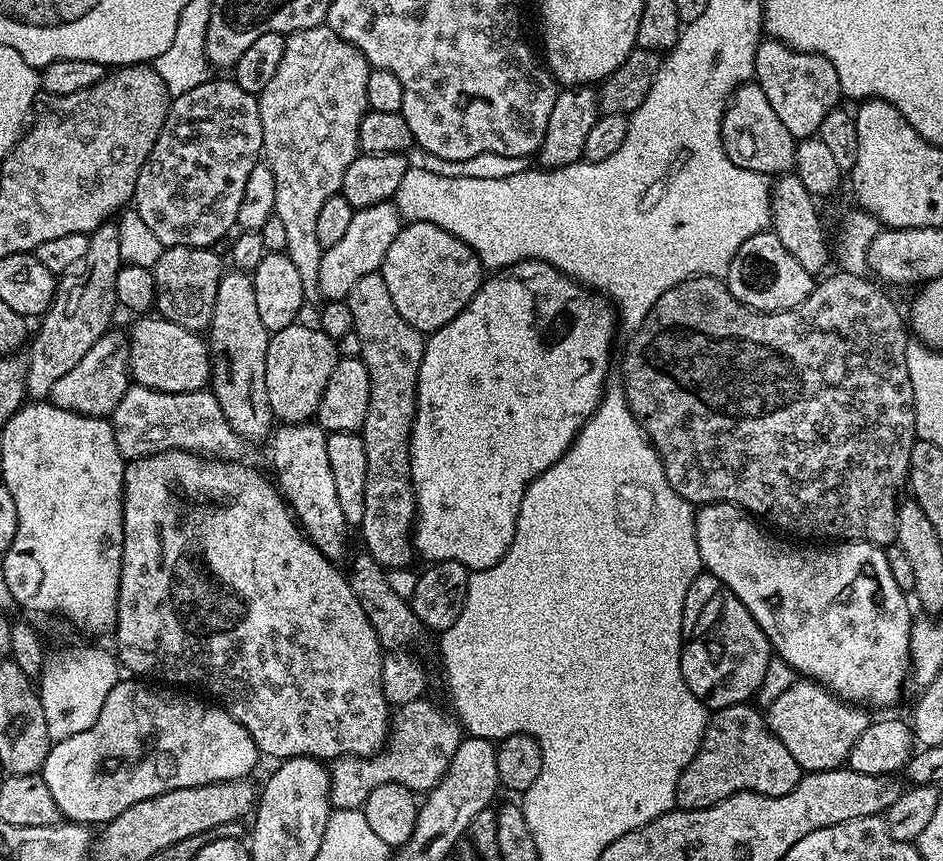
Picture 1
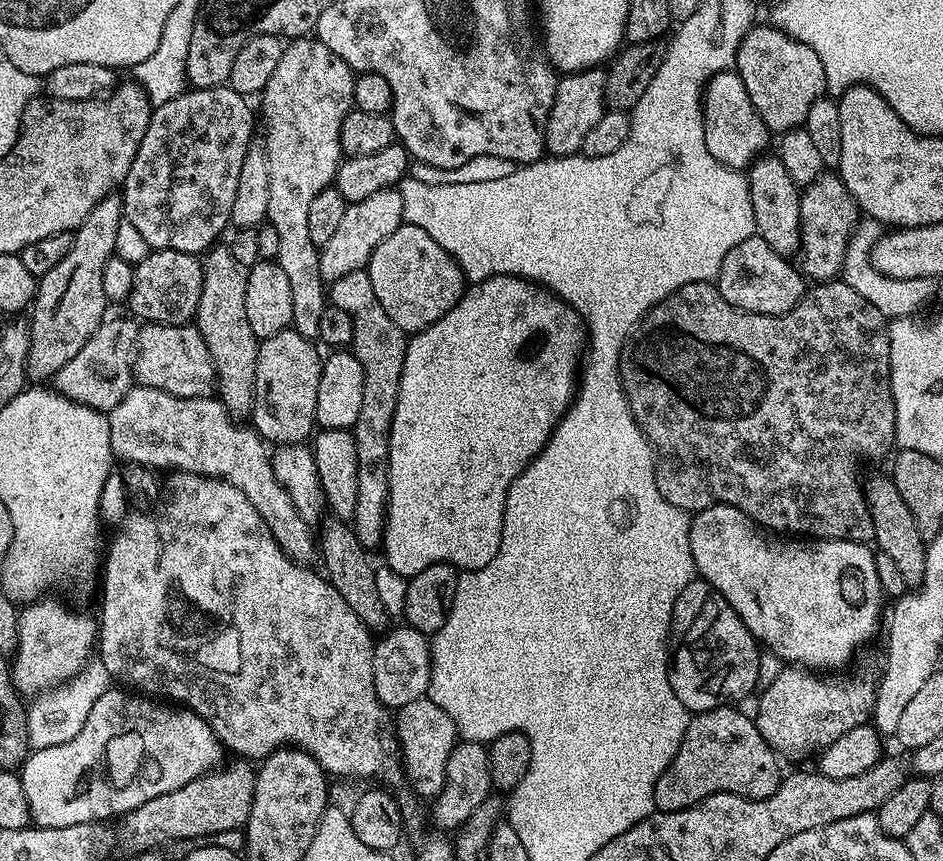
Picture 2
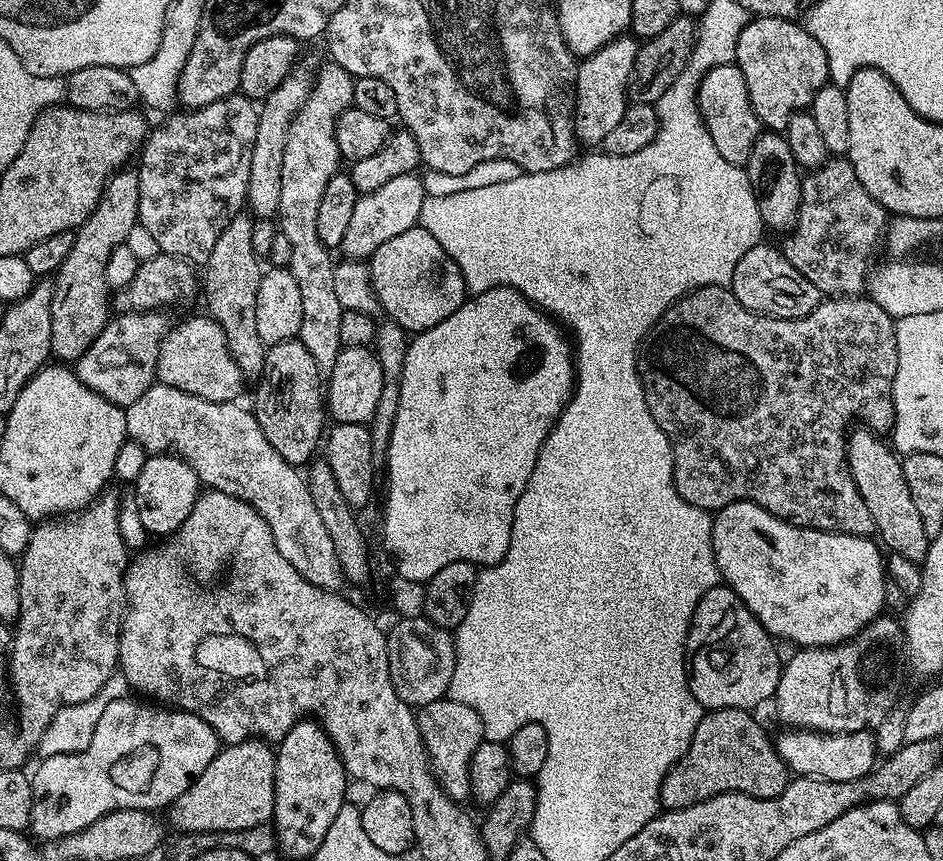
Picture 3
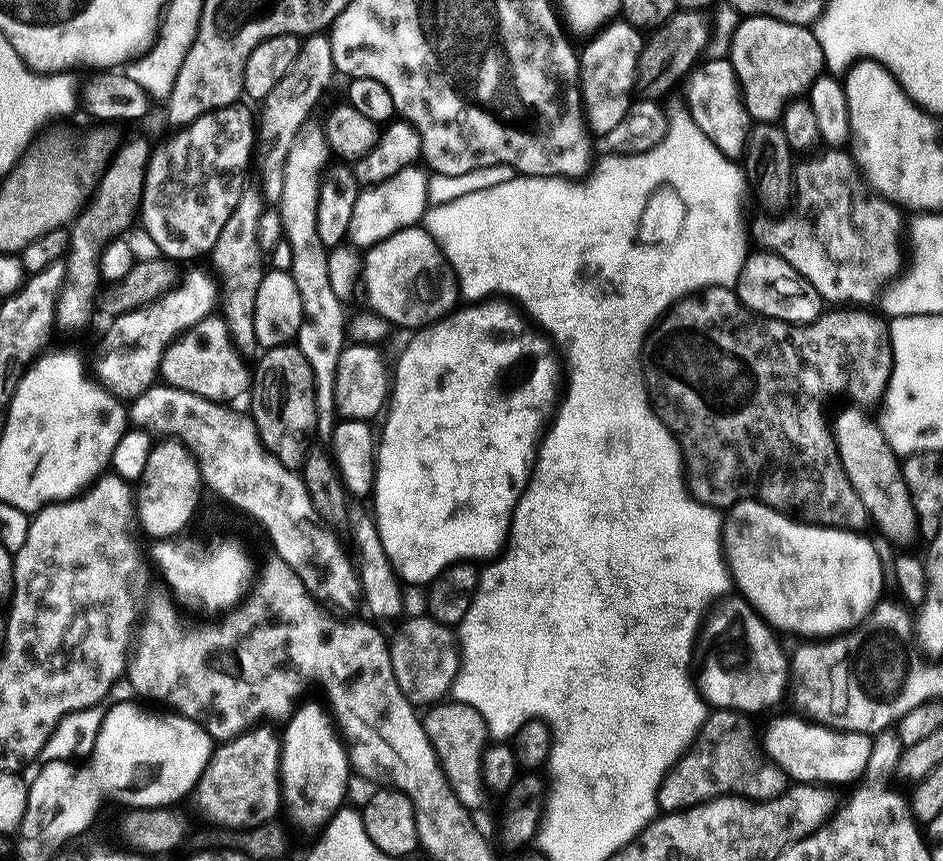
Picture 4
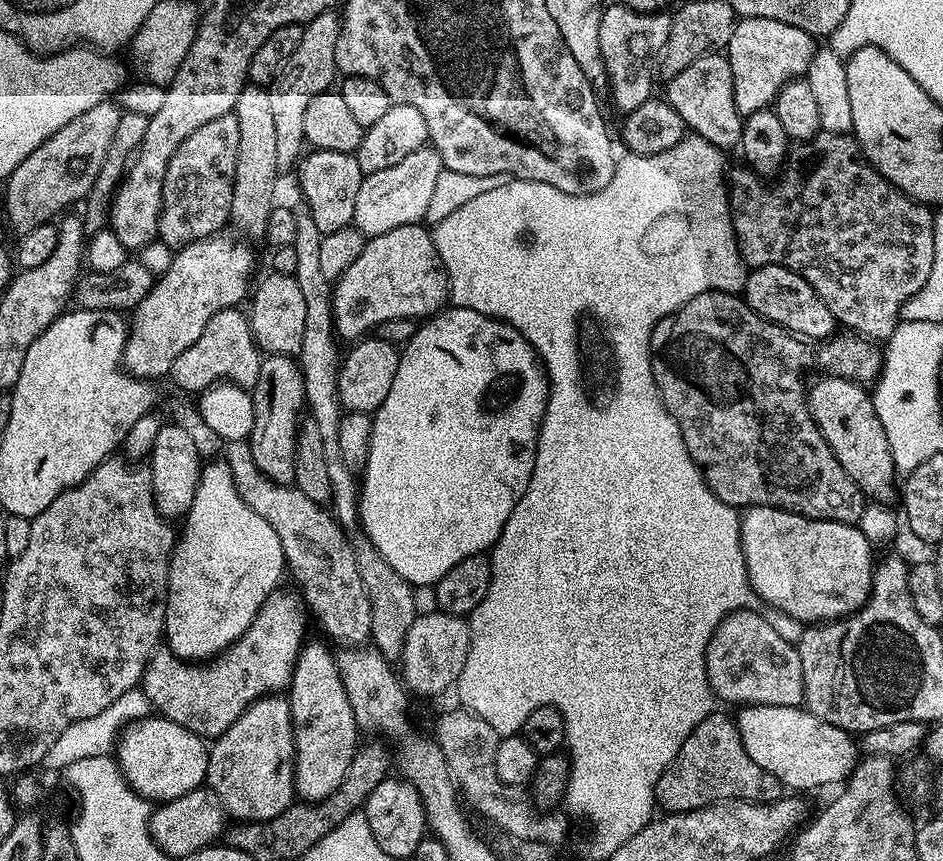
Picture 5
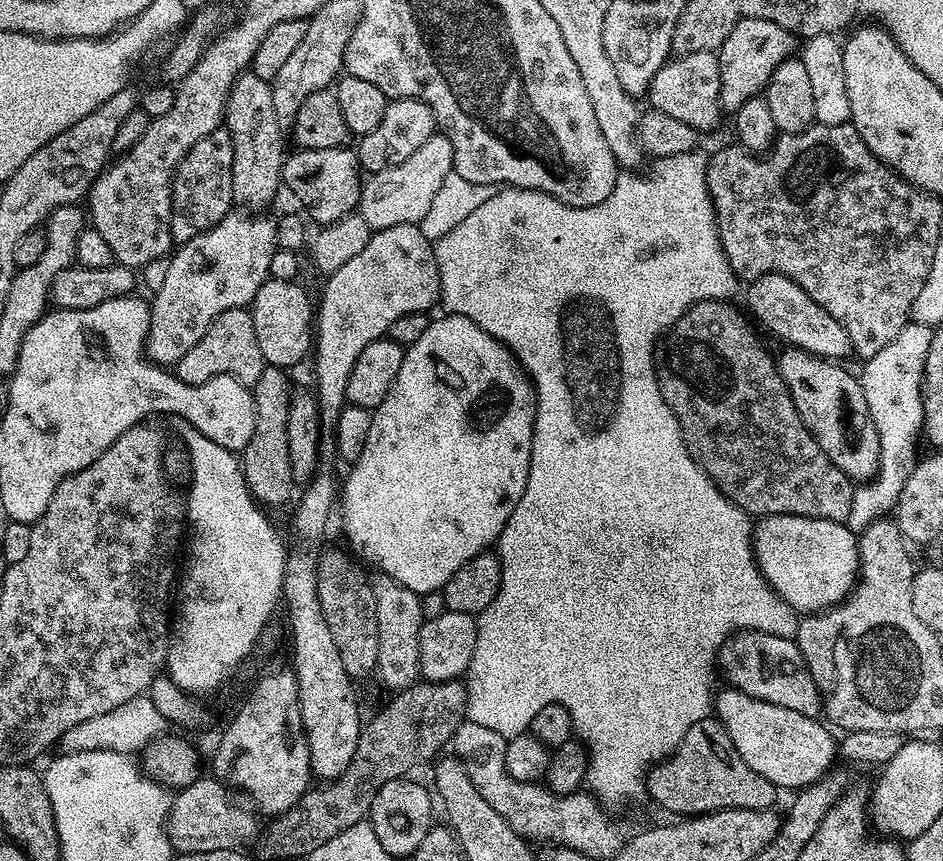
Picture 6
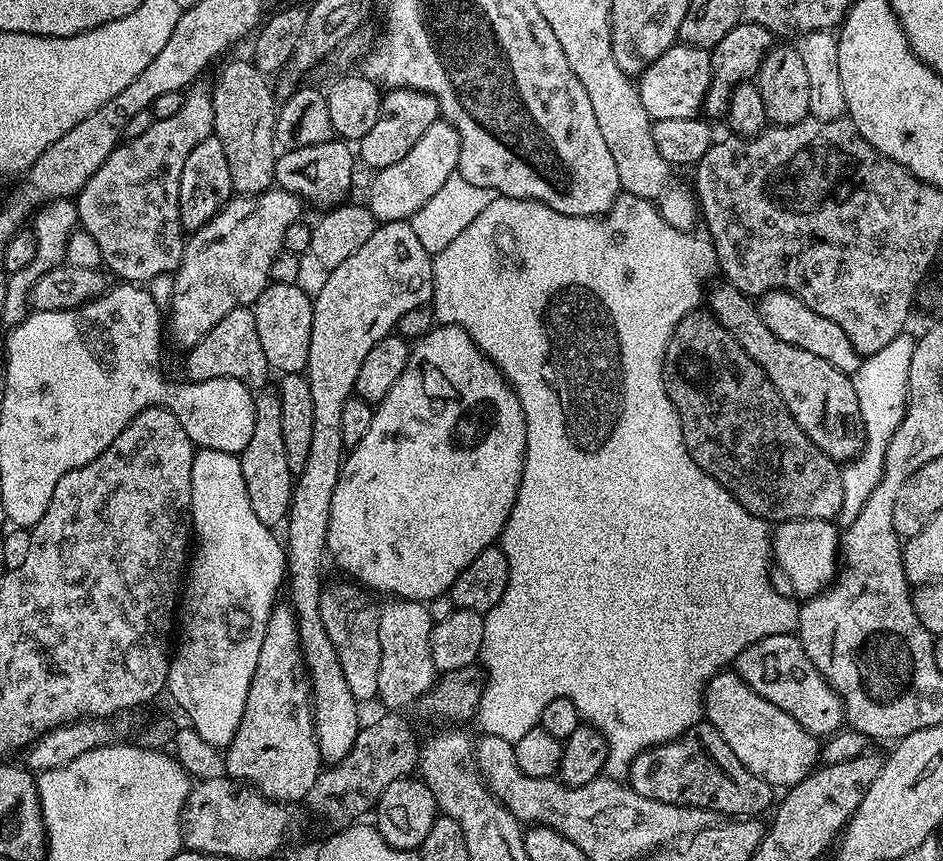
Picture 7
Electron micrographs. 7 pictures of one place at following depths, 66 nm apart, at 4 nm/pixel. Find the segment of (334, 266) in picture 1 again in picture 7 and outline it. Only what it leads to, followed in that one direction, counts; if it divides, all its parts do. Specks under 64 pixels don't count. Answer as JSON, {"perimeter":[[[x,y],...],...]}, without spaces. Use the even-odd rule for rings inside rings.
{"perimeter":[[[441,118],[414,142],[410,154],[402,158],[402,162],[394,162],[394,166],[386,166],[375,173],[372,185],[368,188],[368,200],[366,207],[376,215],[377,221],[387,222],[389,220],[411,221],[412,215],[434,194],[438,194],[442,182],[450,178],[457,171],[456,163],[460,153],[460,139],[447,120]]]}

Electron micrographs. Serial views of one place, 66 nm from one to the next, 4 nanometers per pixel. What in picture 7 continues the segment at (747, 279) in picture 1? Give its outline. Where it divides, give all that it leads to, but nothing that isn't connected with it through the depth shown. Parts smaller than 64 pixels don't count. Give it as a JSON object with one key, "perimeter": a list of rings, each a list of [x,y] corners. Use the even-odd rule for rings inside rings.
{"perimeter":[[[768,292],[759,297],[758,307],[762,322],[782,338],[782,342],[790,342],[790,346],[798,346],[802,350],[810,350],[810,354],[818,354],[818,358],[826,358],[838,370],[855,374],[860,368],[861,354],[854,350],[850,338],[830,318],[822,318],[806,302],[802,302],[792,292]]]}

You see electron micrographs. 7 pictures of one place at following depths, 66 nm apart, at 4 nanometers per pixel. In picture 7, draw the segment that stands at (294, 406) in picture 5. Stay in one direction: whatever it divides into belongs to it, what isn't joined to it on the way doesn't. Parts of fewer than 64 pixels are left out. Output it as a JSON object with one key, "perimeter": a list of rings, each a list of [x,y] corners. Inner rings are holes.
{"perimeter":[[[264,390],[255,397],[256,413],[254,414],[254,434],[250,434],[250,442],[246,442],[243,452],[239,453],[242,478],[246,482],[246,494],[250,498],[250,507],[258,516],[258,522],[269,526],[283,525],[288,508],[292,504],[292,485],[294,474],[286,462],[286,446],[282,446],[282,420],[280,414],[280,397],[275,391]]]}

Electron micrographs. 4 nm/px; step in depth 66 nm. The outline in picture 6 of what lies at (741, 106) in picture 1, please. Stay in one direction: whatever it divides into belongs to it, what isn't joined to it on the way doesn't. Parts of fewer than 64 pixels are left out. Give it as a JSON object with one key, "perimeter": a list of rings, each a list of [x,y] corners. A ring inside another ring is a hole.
{"perimeter":[[[695,52],[661,63],[660,69],[652,75],[652,85],[647,88],[646,96],[655,111],[670,114],[670,118],[679,118],[694,126],[697,132],[707,134],[722,117],[719,55],[716,52]]]}

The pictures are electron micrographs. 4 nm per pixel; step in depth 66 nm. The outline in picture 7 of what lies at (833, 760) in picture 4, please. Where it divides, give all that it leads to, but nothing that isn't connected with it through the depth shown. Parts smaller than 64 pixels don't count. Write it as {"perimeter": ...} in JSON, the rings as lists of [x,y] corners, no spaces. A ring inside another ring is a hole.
{"perimeter":[[[721,670],[708,681],[704,690],[704,716],[726,738],[726,746],[738,754],[738,762],[777,789],[787,790],[802,782],[817,767],[821,750],[817,737],[793,716],[753,692],[735,670]]]}

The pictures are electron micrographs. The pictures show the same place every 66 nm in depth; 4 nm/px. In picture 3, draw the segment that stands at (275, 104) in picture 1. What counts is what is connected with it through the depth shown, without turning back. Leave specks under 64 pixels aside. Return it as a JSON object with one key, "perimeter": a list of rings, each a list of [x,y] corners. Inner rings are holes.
{"perimeter":[[[331,62],[325,64],[321,72],[315,73],[312,92],[304,99],[303,106],[296,111],[296,117],[288,127],[286,150],[282,154],[282,198],[278,213],[278,228],[290,240],[290,262],[287,269],[294,274],[298,282],[298,290],[302,293],[302,326],[298,339],[304,343],[306,350],[310,350],[314,362],[318,362],[321,373],[327,374],[332,371],[342,347],[338,326],[342,326],[342,314],[345,309],[338,302],[338,294],[334,294],[336,264],[334,259],[332,260],[333,253],[318,238],[316,223],[318,222],[318,202],[322,202],[322,190],[326,190],[326,182],[330,182],[330,178],[336,175],[342,164],[336,141],[336,120],[347,108],[353,107],[352,82],[354,78],[346,70],[342,70],[342,66]]]}

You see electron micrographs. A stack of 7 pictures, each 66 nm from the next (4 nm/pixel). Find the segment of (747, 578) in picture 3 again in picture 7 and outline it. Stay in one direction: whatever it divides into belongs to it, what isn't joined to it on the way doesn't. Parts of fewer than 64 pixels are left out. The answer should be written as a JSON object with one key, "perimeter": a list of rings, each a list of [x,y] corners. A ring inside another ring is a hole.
{"perimeter":[[[786,520],[775,525],[770,536],[772,556],[775,563],[776,560],[780,563],[785,578],[792,580],[792,588],[797,592],[797,597],[817,596],[835,581],[841,533],[838,528],[836,532],[834,525],[822,520]]]}

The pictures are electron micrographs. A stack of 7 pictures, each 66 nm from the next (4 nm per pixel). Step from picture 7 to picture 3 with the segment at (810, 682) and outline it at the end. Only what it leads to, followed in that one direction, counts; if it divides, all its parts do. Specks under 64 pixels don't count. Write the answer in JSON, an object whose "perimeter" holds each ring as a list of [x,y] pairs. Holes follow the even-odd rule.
{"perimeter":[[[717,586],[705,594],[698,609],[699,615],[708,620],[720,620],[717,624],[708,624],[704,628],[704,637],[696,644],[696,653],[690,656],[690,671],[688,674],[688,688],[694,698],[700,703],[701,709],[713,708],[742,708],[756,710],[759,704],[773,699],[776,687],[780,681],[782,671],[782,656],[776,653],[777,641],[769,636],[768,630],[758,622],[758,618],[739,596],[727,586]]]}

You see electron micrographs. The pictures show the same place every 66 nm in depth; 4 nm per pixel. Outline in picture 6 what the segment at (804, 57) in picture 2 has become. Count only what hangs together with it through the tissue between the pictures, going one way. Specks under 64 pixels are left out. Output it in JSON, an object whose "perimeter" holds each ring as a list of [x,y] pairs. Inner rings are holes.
{"perimeter":[[[741,18],[730,30],[730,38],[722,42],[720,57],[720,107],[725,113],[734,114],[750,98],[761,95],[767,89],[774,70],[798,48],[797,37],[774,22],[762,18]]]}

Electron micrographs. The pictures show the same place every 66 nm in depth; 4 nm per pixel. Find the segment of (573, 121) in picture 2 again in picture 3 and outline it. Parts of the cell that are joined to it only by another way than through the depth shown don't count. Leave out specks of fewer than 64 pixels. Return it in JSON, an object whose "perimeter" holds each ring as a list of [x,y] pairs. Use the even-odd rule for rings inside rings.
{"perimeter":[[[621,34],[577,63],[574,135],[581,145],[599,145],[606,138],[606,134],[610,134],[610,130],[619,128],[625,123],[626,113],[630,108],[627,94],[628,79],[632,76],[637,47],[636,36]]]}

